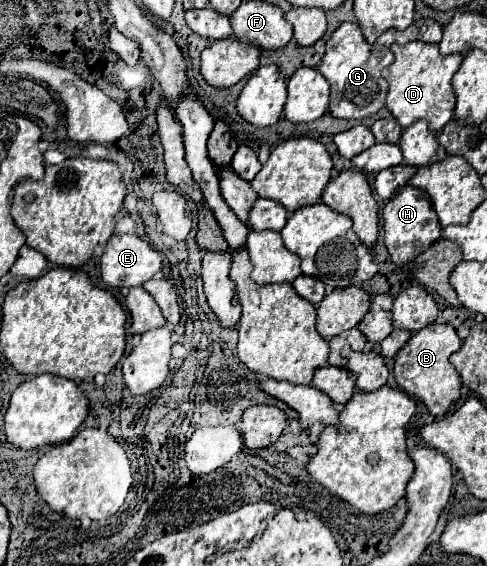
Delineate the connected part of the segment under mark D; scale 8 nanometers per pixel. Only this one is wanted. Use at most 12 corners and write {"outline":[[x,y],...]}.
{"outline":[[394,44],[382,72],[386,108],[402,128],[454,116],[450,80],[462,54],[436,44]]}

